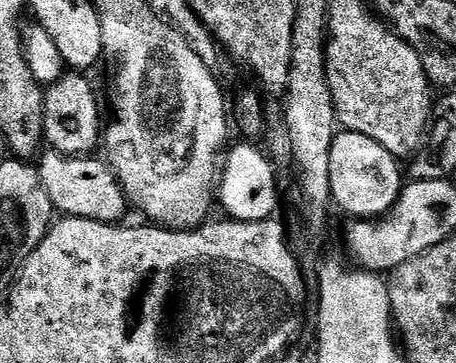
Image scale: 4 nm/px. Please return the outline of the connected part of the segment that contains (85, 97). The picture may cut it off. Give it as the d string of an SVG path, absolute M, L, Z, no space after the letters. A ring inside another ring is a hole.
M77 70L66 71L54 84L44 89L45 119L44 143L52 151L64 152L66 156L88 156L98 151L103 140L101 112L97 109L97 96L93 93L93 84L88 75Z

